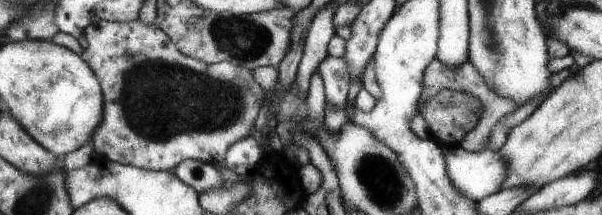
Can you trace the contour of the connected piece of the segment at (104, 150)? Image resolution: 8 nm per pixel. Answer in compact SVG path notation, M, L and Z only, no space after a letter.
M97 20L83 31L88 45L80 57L94 71L104 96L104 111L92 135L94 154L111 162L145 170L171 171L184 159L223 164L228 149L248 137L265 99L263 89L251 77L251 70L228 62L208 65L180 53L171 39L155 24L134 21Z

